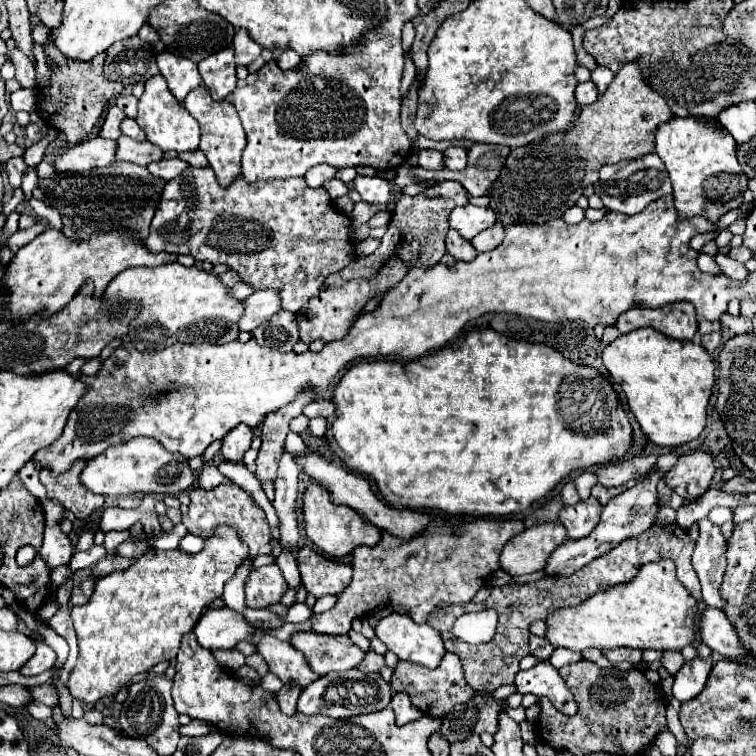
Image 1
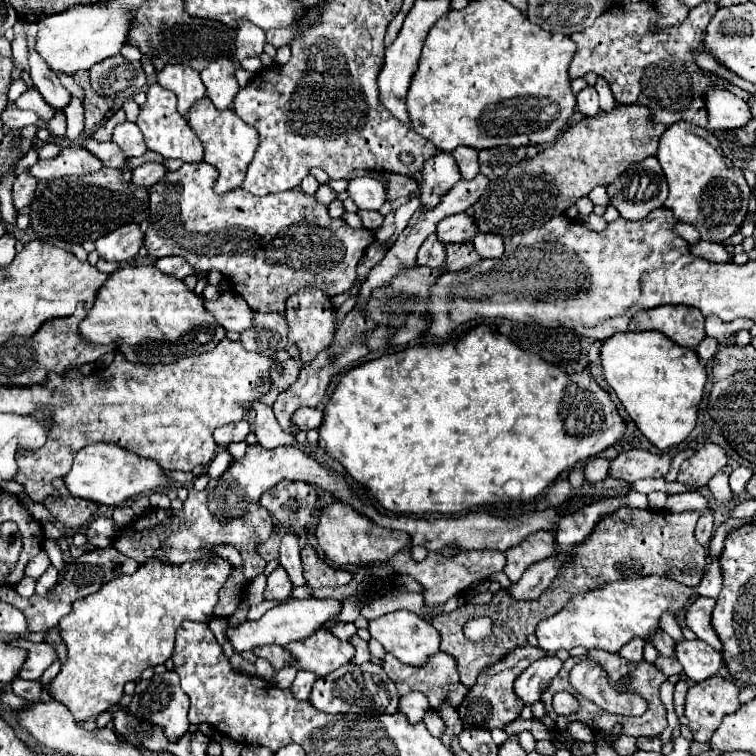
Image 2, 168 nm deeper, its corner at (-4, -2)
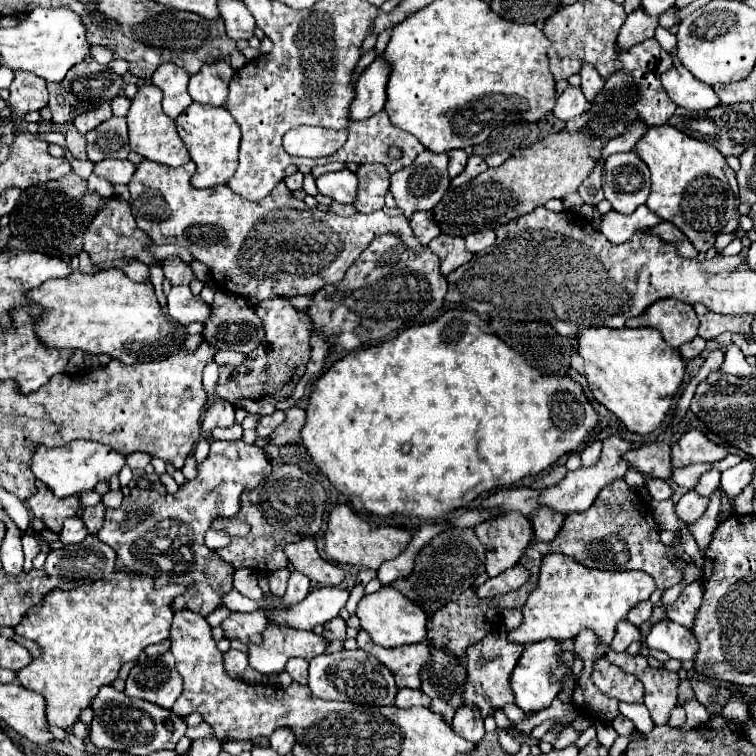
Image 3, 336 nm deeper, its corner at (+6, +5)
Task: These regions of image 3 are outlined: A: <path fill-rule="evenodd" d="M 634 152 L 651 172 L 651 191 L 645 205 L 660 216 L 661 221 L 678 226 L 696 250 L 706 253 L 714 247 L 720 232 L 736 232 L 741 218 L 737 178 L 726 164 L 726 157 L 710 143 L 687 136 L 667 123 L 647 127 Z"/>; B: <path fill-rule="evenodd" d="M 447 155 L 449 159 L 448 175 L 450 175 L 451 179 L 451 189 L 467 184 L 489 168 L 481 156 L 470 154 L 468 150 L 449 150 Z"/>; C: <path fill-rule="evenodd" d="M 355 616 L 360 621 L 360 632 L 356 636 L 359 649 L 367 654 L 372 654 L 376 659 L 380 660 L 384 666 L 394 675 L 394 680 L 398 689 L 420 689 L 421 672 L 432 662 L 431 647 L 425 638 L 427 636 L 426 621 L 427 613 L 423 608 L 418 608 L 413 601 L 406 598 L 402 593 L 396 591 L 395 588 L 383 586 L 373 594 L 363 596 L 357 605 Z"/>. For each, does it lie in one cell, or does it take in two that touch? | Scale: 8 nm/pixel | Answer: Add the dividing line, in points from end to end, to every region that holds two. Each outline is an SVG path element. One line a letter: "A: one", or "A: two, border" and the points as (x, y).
A: one
B: two, border (470, 154), (463, 169), (450, 178)
C: two, border (360, 629), (363, 629), (378, 645), (389, 648), (417, 641), (425, 641)

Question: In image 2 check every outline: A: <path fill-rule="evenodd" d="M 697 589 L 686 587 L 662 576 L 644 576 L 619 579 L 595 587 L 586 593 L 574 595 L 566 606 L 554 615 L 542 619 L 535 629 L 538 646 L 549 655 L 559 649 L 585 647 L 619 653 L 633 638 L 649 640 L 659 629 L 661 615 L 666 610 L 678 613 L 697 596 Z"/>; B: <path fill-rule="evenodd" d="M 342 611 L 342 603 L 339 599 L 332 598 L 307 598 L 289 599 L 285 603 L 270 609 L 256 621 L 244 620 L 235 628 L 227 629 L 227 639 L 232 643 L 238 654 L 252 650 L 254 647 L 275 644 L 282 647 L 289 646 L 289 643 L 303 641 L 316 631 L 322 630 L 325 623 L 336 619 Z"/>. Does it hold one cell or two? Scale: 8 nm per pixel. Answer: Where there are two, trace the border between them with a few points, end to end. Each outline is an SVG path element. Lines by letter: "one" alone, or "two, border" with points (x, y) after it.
A: one
B: one

